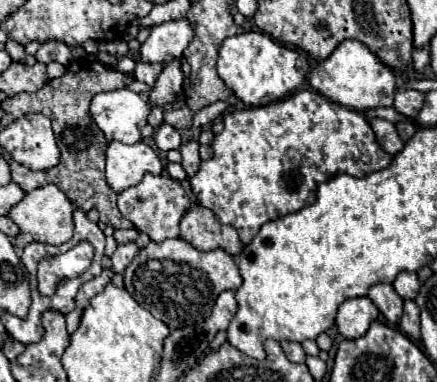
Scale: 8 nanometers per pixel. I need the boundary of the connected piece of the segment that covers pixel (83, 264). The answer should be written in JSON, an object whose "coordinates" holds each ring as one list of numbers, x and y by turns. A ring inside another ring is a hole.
{"coordinates":[[79,243,63,255,43,259,37,271,39,291,43,295,53,295,61,281,67,281,85,273,87,267,91,265,91,259,93,259,93,247,89,243]]}

